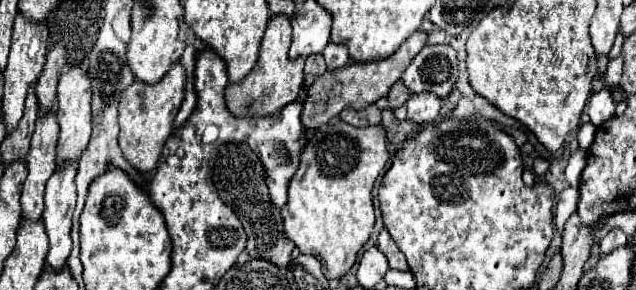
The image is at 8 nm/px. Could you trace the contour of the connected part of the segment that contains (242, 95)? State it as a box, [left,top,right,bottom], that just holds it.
[226,16,304,116]

